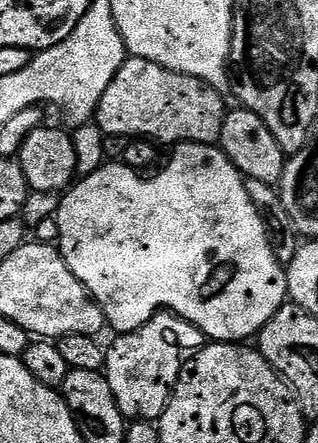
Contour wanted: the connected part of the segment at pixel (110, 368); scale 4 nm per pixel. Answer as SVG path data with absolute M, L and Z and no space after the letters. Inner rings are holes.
M161 312L154 315L142 328L113 339L112 347L107 347L102 371L110 384L110 392L114 392L114 400L126 420L155 423L163 416L164 409L168 406L176 382L180 379L180 368L186 361L186 355L205 345L204 334L193 322L187 322L171 312Z

